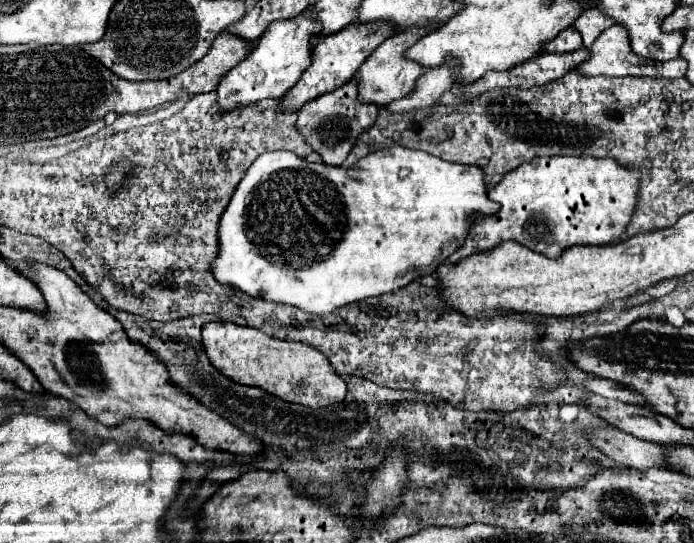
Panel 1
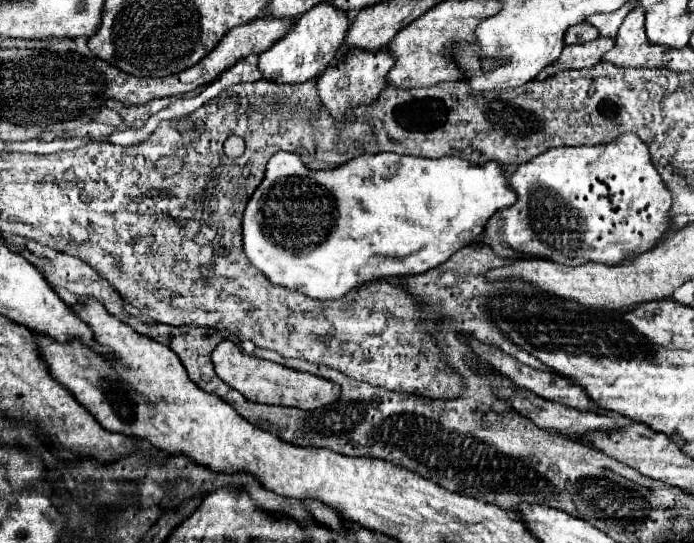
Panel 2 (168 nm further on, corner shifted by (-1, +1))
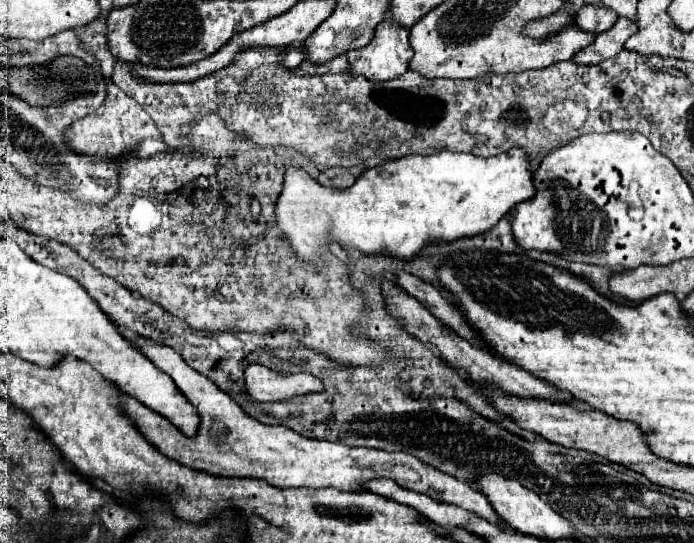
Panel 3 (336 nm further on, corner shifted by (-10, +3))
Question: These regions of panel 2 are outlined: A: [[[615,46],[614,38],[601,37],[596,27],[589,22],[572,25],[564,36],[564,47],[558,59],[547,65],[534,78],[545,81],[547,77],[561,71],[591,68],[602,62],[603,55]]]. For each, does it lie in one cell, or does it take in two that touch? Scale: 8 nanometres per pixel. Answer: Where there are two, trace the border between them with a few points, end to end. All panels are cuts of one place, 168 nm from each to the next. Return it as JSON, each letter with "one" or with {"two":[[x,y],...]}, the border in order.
{"A":{"two":[[599,36],[592,40],[564,45]]}}

